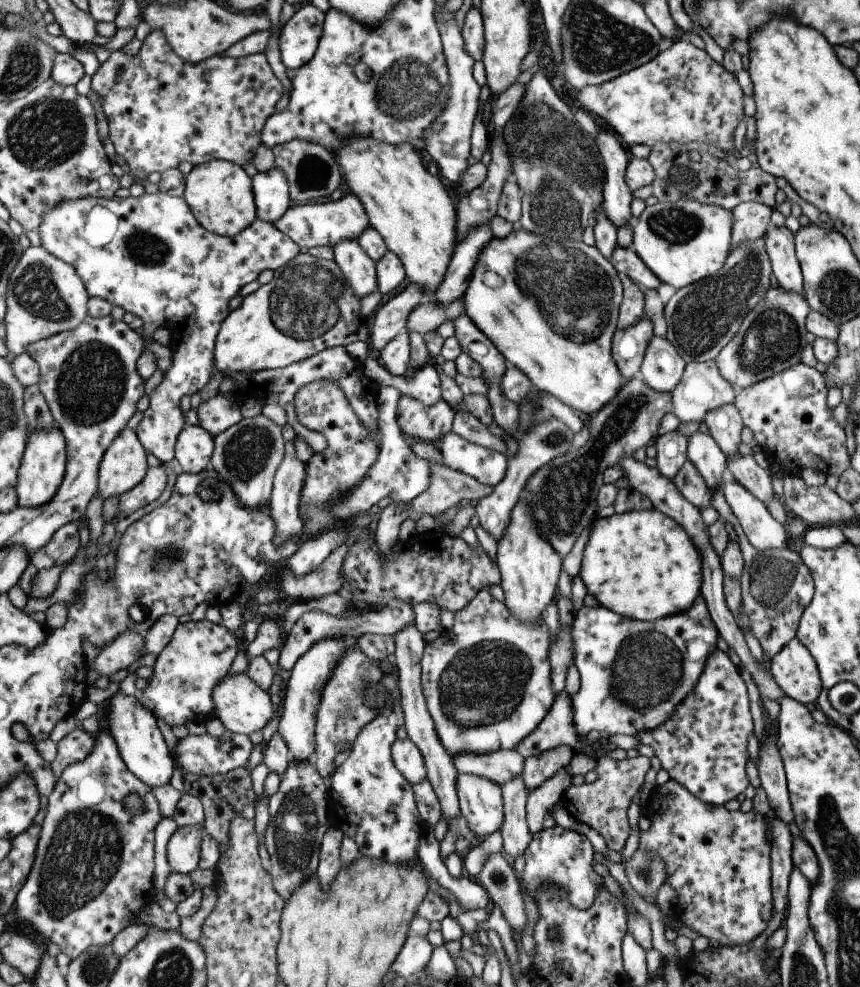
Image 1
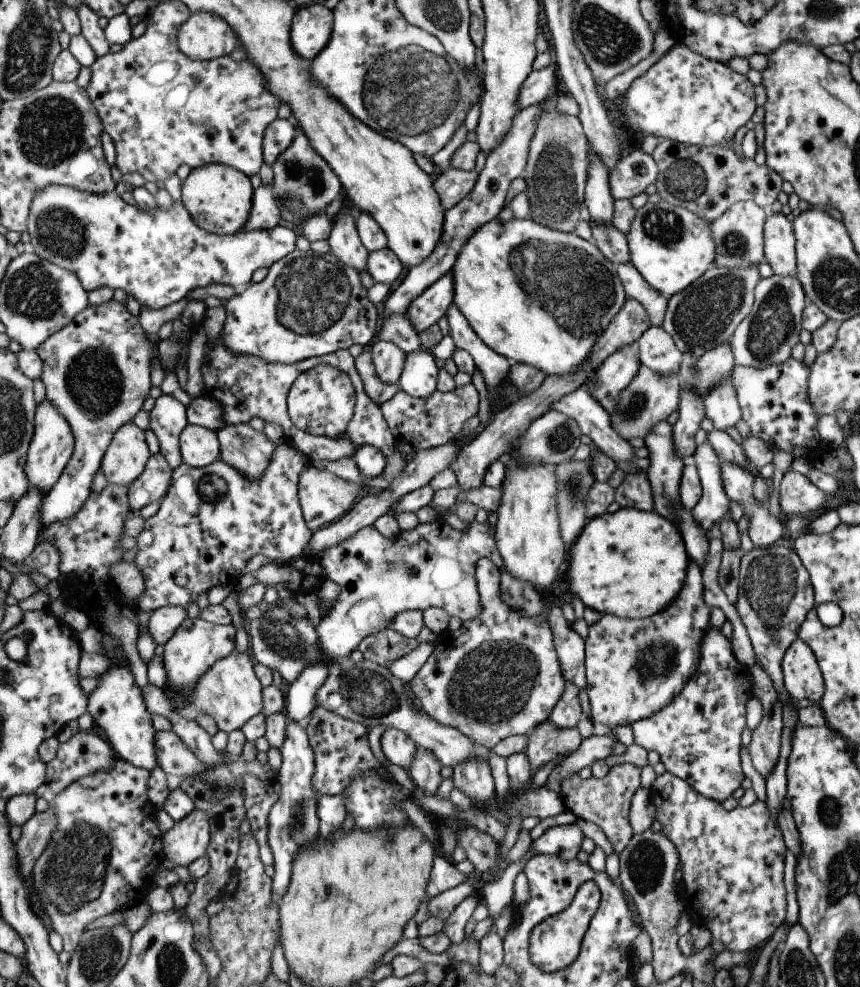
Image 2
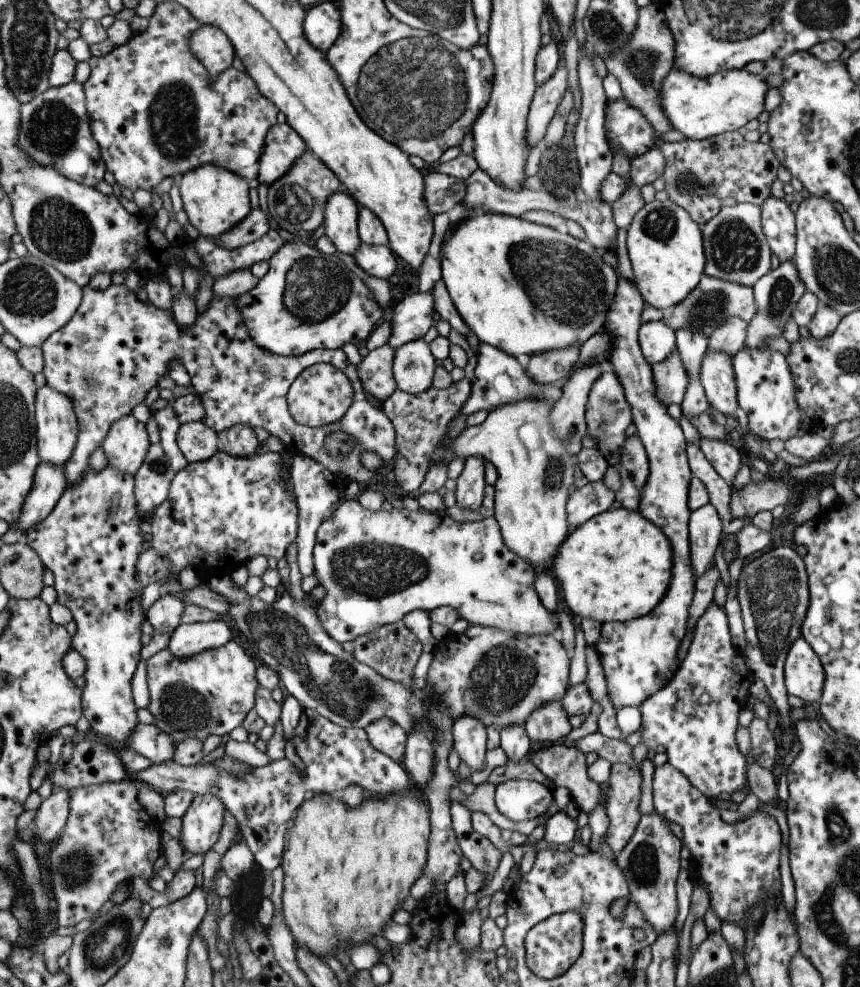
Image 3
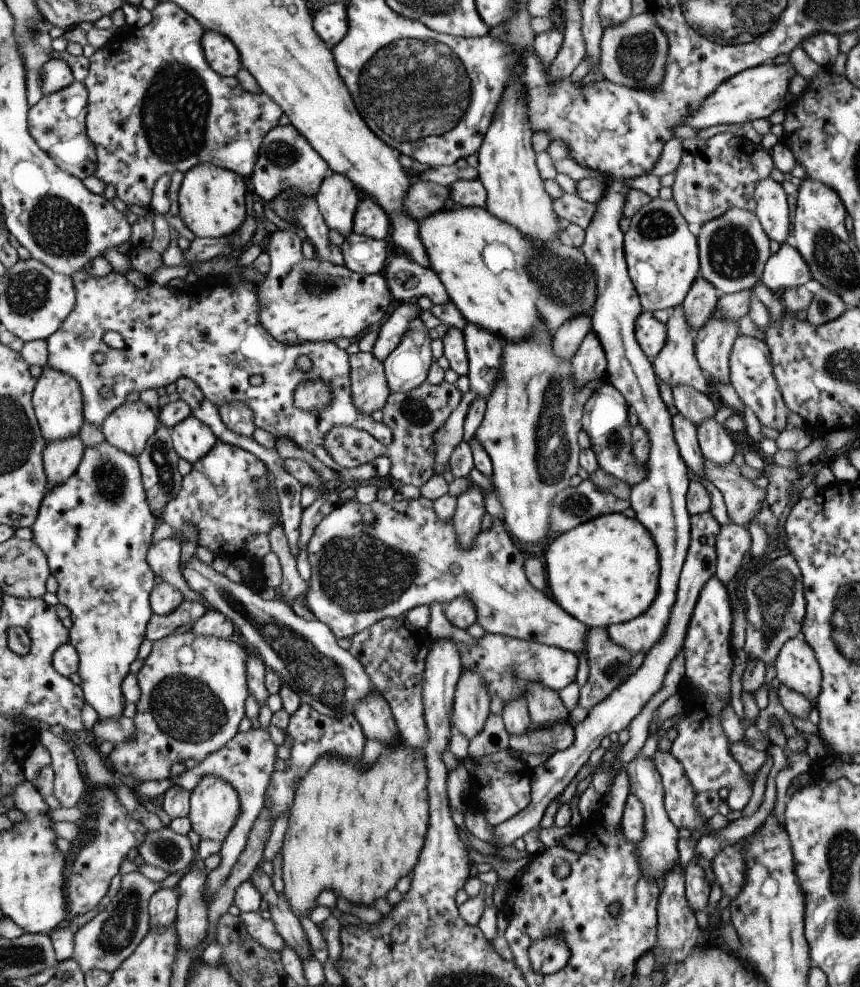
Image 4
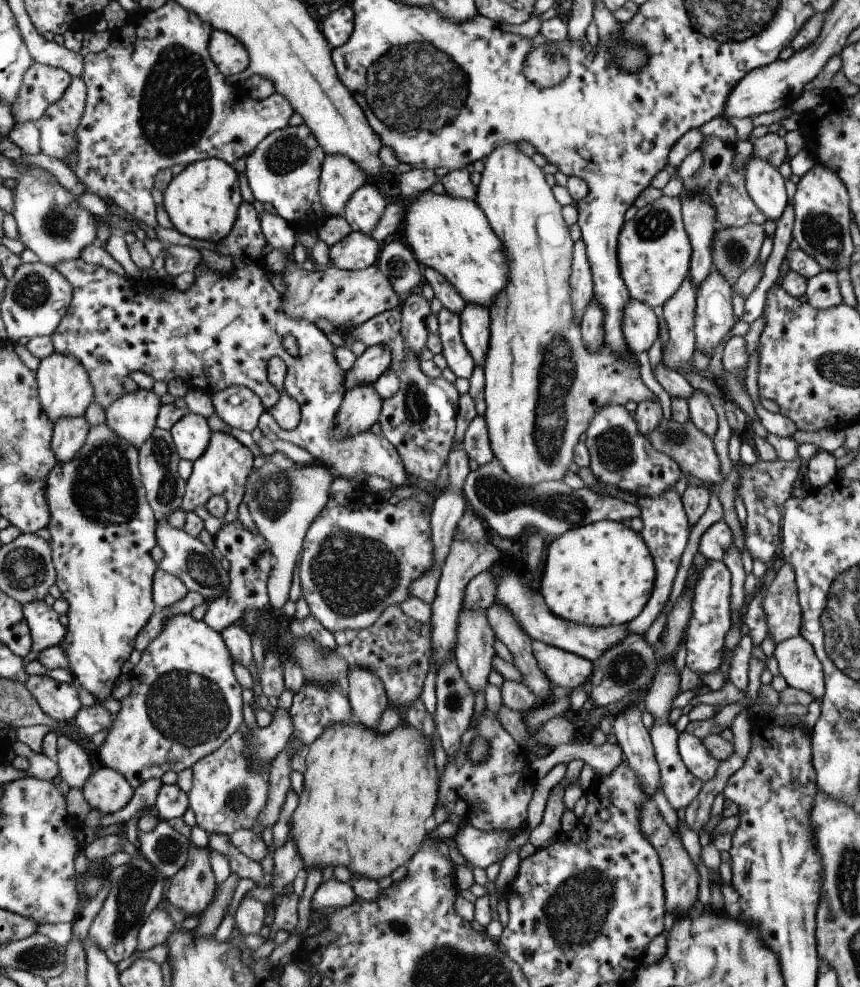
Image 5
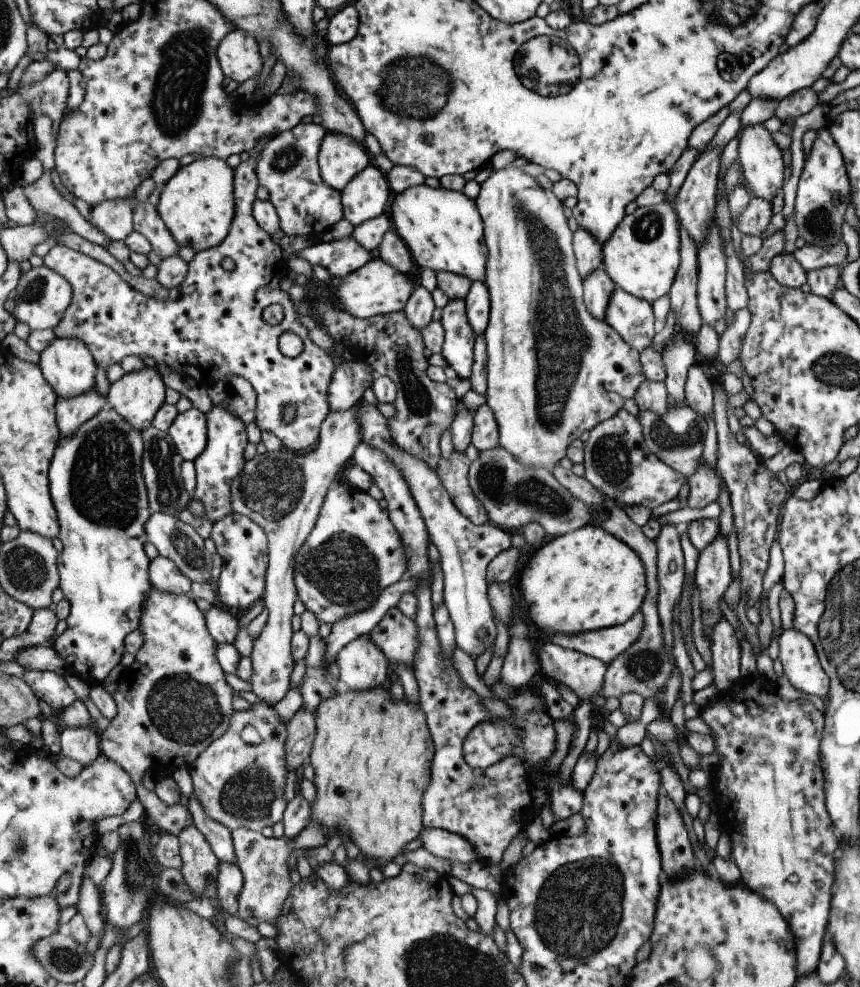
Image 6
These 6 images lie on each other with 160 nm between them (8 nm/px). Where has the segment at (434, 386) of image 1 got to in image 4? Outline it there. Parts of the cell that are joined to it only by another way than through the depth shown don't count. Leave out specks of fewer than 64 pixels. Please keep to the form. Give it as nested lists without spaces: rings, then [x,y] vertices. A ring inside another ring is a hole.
[[[419,317],[411,318],[400,343],[383,361],[386,385],[391,393],[404,393],[419,386],[433,362],[427,329]]]

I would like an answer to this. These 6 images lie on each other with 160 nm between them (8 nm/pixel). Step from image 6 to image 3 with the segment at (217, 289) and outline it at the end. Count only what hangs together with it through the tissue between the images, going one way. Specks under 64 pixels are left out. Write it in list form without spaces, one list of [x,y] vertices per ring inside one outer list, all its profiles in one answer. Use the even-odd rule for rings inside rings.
[[[123,283],[122,285],[112,284],[109,286],[107,290],[99,290],[94,289],[93,287],[87,286],[83,288],[84,297],[82,300],[82,306],[79,307],[78,314],[74,316],[73,319],[70,320],[69,323],[66,324],[61,330],[54,332],[53,335],[50,336],[49,339],[46,340],[46,343],[43,344],[42,349],[44,352],[44,373],[49,386],[52,386],[55,390],[59,392],[68,394],[74,400],[74,409],[76,415],[78,416],[79,421],[79,436],[78,443],[76,444],[73,456],[68,460],[66,464],[66,475],[68,480],[68,487],[78,486],[79,483],[82,483],[83,475],[87,475],[89,472],[89,468],[91,468],[90,458],[91,455],[94,454],[95,451],[98,450],[99,447],[105,442],[108,434],[110,432],[110,428],[114,426],[115,422],[119,419],[122,419],[124,416],[130,415],[133,410],[135,410],[135,406],[137,404],[143,403],[145,400],[145,396],[149,394],[149,390],[151,388],[155,388],[160,383],[160,380],[168,374],[170,371],[170,366],[175,361],[179,361],[183,363],[189,371],[191,378],[193,380],[193,387],[195,393],[201,397],[203,401],[203,406],[206,410],[206,417],[204,420],[211,428],[214,428],[218,433],[221,431],[226,431],[231,427],[234,427],[238,424],[244,424],[249,428],[263,428],[266,430],[269,435],[278,438],[283,445],[283,450],[287,452],[290,456],[304,454],[313,460],[316,460],[321,466],[324,466],[330,473],[332,474],[341,474],[346,475],[353,482],[353,486],[364,485],[372,481],[373,476],[375,475],[375,471],[367,470],[361,464],[360,456],[363,453],[375,453],[379,458],[382,464],[389,464],[391,460],[394,459],[395,447],[394,447],[394,428],[392,427],[389,419],[378,409],[373,408],[373,406],[369,405],[369,402],[365,399],[364,390],[362,389],[360,380],[358,379],[356,368],[347,361],[345,354],[341,349],[313,349],[307,351],[303,355],[299,356],[281,356],[272,352],[269,352],[267,349],[259,348],[258,345],[255,344],[254,340],[251,340],[250,333],[247,332],[247,325],[245,324],[245,319],[241,309],[238,307],[237,299],[231,297],[217,297],[214,296],[211,298],[207,308],[199,313],[197,320],[192,324],[187,326],[183,326],[179,321],[176,320],[176,316],[172,309],[163,310],[158,308],[150,301],[142,301],[140,298],[137,298],[135,295],[136,292],[131,292],[129,288],[127,288],[127,284]],[[317,363],[327,363],[340,370],[348,379],[350,379],[350,385],[352,388],[352,401],[351,404],[347,407],[343,416],[337,420],[336,423],[327,423],[323,426],[318,426],[315,428],[311,428],[308,426],[303,426],[298,423],[291,415],[289,411],[289,403],[286,400],[286,395],[289,393],[290,384],[294,382],[295,377],[299,376],[303,370],[311,365]],[[341,429],[343,432],[347,434],[352,434],[356,438],[355,446],[349,451],[349,454],[344,459],[334,459],[327,454],[327,451],[323,448],[323,439],[326,437],[326,434],[333,432],[334,430]]]

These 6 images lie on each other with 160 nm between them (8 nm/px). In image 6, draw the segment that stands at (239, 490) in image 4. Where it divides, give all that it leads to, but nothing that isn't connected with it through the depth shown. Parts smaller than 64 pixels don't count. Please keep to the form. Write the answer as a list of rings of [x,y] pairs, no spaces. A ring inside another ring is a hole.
[[[213,405],[208,420],[208,445],[198,459],[194,460],[197,473],[197,490],[192,498],[199,499],[205,508],[205,515],[213,524],[234,512],[232,504],[232,484],[243,470],[246,461],[243,458],[247,448],[247,423],[235,413],[227,410],[224,406]]]

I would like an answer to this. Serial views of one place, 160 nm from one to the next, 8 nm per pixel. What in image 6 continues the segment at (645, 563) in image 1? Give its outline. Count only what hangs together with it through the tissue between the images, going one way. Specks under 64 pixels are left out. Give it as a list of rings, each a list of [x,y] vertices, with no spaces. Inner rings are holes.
[[[583,525],[581,528],[575,529],[571,532],[566,532],[558,537],[547,538],[542,544],[535,548],[534,553],[528,559],[525,567],[522,569],[519,577],[519,584],[525,606],[527,606],[527,614],[531,619],[531,624],[537,626],[539,632],[561,633],[564,635],[574,635],[577,633],[584,633],[589,631],[598,631],[599,629],[609,628],[615,625],[623,624],[629,620],[635,612],[640,610],[640,606],[645,596],[646,584],[644,579],[644,568],[639,557],[623,542],[615,536],[611,536],[602,528],[591,525]]]

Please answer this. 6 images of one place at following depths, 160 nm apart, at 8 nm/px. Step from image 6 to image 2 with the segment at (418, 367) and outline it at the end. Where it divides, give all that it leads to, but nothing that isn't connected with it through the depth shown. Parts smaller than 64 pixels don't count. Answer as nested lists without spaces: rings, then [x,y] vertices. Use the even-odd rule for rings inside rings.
[[[472,384],[454,388],[451,392],[433,392],[425,399],[415,398],[402,391],[393,394],[389,400],[380,404],[380,412],[386,421],[389,432],[394,437],[394,449],[407,458],[417,452],[431,449],[454,440],[459,428],[467,418],[478,412],[478,394]]]

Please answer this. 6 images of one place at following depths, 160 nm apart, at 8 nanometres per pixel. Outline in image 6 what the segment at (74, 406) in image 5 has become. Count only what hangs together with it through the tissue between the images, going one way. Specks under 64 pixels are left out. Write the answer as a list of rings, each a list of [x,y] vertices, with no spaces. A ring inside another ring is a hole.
[[[59,337],[40,353],[40,367],[46,376],[47,382],[55,389],[59,397],[73,399],[89,392],[97,382],[97,362],[94,353],[82,340]]]

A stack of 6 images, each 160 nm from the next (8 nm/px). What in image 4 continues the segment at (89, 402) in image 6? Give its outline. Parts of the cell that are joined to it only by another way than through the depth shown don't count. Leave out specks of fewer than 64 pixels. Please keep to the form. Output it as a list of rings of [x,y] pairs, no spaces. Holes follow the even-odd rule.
[[[80,435],[48,443],[44,455],[44,467],[49,479],[49,490],[68,481],[81,464],[86,444]]]

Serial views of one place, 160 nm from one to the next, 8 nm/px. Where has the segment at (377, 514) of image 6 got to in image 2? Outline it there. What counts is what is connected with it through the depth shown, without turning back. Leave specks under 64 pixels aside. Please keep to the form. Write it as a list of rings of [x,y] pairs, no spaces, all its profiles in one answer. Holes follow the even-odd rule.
[[[437,517],[435,522],[418,523],[413,530],[399,532],[393,540],[368,525],[333,548],[325,548],[314,559],[323,568],[325,580],[339,586],[339,594],[322,612],[315,630],[317,646],[313,646],[309,664],[299,672],[294,683],[284,686],[286,720],[298,725],[308,722],[317,706],[315,694],[327,680],[329,664],[349,656],[363,638],[389,627],[399,612],[421,612],[425,608],[438,607],[461,621],[475,618],[481,612],[475,582],[476,563],[480,559],[489,560],[499,569],[498,592],[511,610],[523,617],[540,615],[542,594],[523,580],[511,578],[503,568],[493,534],[494,529],[487,521],[482,524],[473,521],[467,525],[467,530],[457,532]]]

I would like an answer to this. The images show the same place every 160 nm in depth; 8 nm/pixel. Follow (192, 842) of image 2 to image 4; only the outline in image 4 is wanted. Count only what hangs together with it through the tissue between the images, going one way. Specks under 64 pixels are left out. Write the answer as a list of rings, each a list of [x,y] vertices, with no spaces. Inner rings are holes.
[[[204,776],[191,793],[189,818],[192,830],[203,839],[225,842],[233,827],[238,823],[241,811],[242,804],[237,789],[219,776]]]

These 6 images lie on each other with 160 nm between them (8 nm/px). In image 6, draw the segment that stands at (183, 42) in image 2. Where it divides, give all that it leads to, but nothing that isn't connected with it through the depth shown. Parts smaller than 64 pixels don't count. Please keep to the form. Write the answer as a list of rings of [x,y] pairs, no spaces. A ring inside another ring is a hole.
[[[238,29],[227,35],[218,48],[223,72],[239,85],[261,72],[261,56],[253,38],[251,33]]]

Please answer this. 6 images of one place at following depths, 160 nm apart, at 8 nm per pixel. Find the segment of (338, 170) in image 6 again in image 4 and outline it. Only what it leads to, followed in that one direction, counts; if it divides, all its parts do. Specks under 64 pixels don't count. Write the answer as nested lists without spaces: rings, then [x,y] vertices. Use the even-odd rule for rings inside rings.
[[[333,172],[325,177],[314,199],[329,229],[345,236],[352,232],[352,216],[361,196],[345,175]]]

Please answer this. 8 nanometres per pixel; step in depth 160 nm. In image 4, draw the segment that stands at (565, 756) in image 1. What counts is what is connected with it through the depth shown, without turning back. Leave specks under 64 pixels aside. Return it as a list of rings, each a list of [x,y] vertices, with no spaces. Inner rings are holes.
[[[529,683],[526,688],[523,698],[532,720],[531,727],[548,727],[567,717],[569,710],[552,688],[544,687],[541,683]]]

